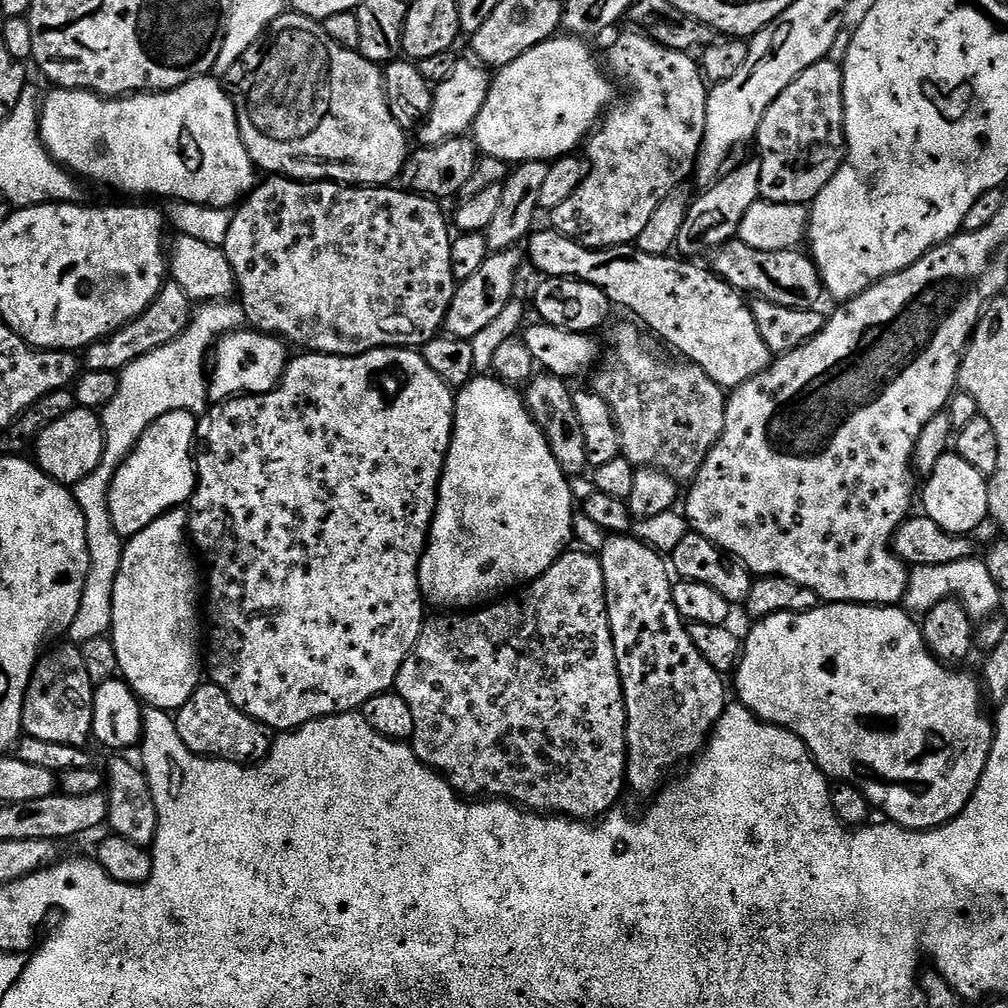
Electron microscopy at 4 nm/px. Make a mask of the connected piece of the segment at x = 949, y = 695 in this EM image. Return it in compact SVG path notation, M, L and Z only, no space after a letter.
M824 602L824 603L821 603L821 604L820 604L820 605L819 605L819 606L817 606L817 607L815 607L815 608L811 608L811 609L810 609L810 610L809 610L809 611L808 611L808 612L779 612L779 613L778 613L778 614L774 614L774 615L773 615L773 616L767 616L767 618L765 618L765 620L758 620L758 621L755 621L755 623L753 623L753 624L752 624L752 625L751 625L751 626L752 626L752 627L753 627L753 628L752 628L752 629L750 629L750 630L749 630L749 632L748 632L748 637L747 637L747 636L746 636L746 635L745 635L745 636L744 636L744 637L743 637L743 640L742 640L742 651L741 651L741 653L740 653L740 659L739 659L739 661L738 661L738 663L737 663L737 665L736 665L736 667L735 667L735 669L734 669L734 677L735 677L735 676L736 676L736 692L735 692L735 688L734 688L734 696L735 696L735 699L736 699L736 700L737 700L737 701L739 701L739 703L741 703L741 704L743 704L743 705L744 705L744 707L746 707L746 708L748 708L748 709L749 709L749 710L751 710L751 711L752 711L752 712L753 712L753 714L754 714L754 715L755 715L755 716L757 716L757 718L758 718L758 719L760 719L760 720L765 720L765 722L767 722L767 723L768 723L768 724L776 724L776 725L777 725L777 726L778 726L778 727L780 727L780 728L785 728L785 730L787 730L787 732L792 732L792 733L794 733L794 734L795 734L795 735L796 735L796 736L797 736L797 737L798 737L798 738L799 738L799 740L801 740L801 742L803 742L803 744L805 744L805 745L806 745L806 746L807 746L807 748L808 748L808 753L810 753L810 754L811 754L811 756L812 756L812 757L814 757L814 758L815 758L815 760L816 760L816 764L817 764L817 765L818 765L818 767L819 767L819 768L820 768L820 770L821 770L821 772L823 772L823 773L824 773L824 775L825 775L825 776L827 776L827 777L828 777L828 779L829 779L829 781L832 781L832 782L843 782L843 783L845 783L845 784L851 784L851 785L852 785L852 786L853 786L853 787L855 787L855 788L859 788L859 789L860 789L860 790L861 790L861 791L862 791L862 792L863 792L863 794L864 794L864 796L865 796L865 798L866 798L866 799L867 799L867 800L868 800L868 802L869 802L869 804L870 804L870 805L871 805L871 807L872 807L872 808L873 808L873 809L876 809L876 810L878 810L878 808L881 808L881 810L882 810L882 811L884 811L884 812L885 812L885 814L886 814L886 815L888 815L888 816L885 816L885 817L887 817L887 819L888 819L888 820L889 820L889 821L891 821L891 823L893 823L893 824L899 824L899 825L900 825L900 827L901 827L901 828L907 828L907 829L909 829L909 830L927 830L927 829L930 829L930 828L941 828L941 826L943 826L943 825L944 825L944 824L948 824L948 823L950 823L950 822L951 822L951 821L952 821L952 820L953 820L953 818L954 818L954 817L956 817L956 815L958 815L958 813L959 813L959 812L961 812L961 810L963 810L963 809L964 809L964 807L966 807L966 806L967 806L967 804L968 804L968 803L969 803L969 802L970 802L970 798L971 798L971 797L972 797L972 795L973 795L973 794L974 794L974 790L975 790L975 789L976 789L976 787L977 787L977 786L978 786L978 782L979 782L979 781L980 781L980 779L981 779L981 778L982 778L982 770L986 770L986 762L987 762L987 761L988 761L988 759L989 759L989 758L990 758L990 750L991 750L991 749L992 749L992 741L993 741L993 739L994 739L994 720L993 720L993 717L992 717L992 716L991 716L991 715L989 715L989 716L984 716L984 708L983 708L983 706L982 706L982 705L980 705L980 696L981 696L981 700L982 700L982 684L981 684L981 681L980 681L980 680L979 680L979 679L977 679L977 677L976 677L976 680L975 680L975 678L974 678L974 677L972 677L972 676L971 676L971 674L970 674L970 673L968 673L968 672L960 672L960 671L964 671L964 670L957 670L957 669L956 669L956 668L955 668L955 667L952 667L952 666L949 666L949 665L947 665L947 664L945 664L945 663L944 663L944 661L943 661L943 660L939 660L939 659L938 659L938 658L937 658L937 656L935 656L935 654L934 654L934 653L933 653L933 652L932 652L932 651L930 651L930 649L928 649L928 647L927 647L927 646L926 646L926 642L925 642L925 641L924 641L924 633L923 633L923 631L922 631L922 628L921 628L921 625L920 625L920 624L919 624L919 623L917 623L917 621L916 621L916 624L915 624L915 622L914 622L914 621L912 621L912 620L911 620L911 618L912 618L912 619L913 619L913 617L912 617L912 616L911 616L911 615L909 615L909 613L908 613L908 612L907 612L907 611L905 611L905 609L904 609L904 608L903 608L903 607L900 607L900 606L873 606L873 605L870 605L870 604L829 604L829 603L827 603L827 602Z

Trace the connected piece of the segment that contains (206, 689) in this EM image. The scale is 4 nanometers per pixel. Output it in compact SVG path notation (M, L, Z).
M211 682L201 683L193 696L178 709L174 719L186 747L209 760L229 760L235 764L251 766L265 760L268 751L272 749L273 729L238 710L227 694Z

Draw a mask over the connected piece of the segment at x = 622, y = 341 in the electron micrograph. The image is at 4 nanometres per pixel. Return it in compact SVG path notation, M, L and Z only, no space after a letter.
M635 323L632 324L617 326L612 336L612 349L609 352L607 349L595 373L594 391L612 407L612 416L620 432L620 451L633 466L656 468L677 482L691 482L695 480L698 470L702 470L702 462L706 462L718 438L722 438L722 430L726 426L728 396L725 389L716 385L696 364L675 364L672 360L655 356L644 341L645 333Z

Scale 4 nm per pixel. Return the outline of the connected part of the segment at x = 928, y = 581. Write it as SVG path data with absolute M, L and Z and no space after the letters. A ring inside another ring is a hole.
M980 558L950 562L950 566L926 566L911 569L908 577L908 593L904 596L903 603L913 613L927 614L938 602L949 598L959 600L973 621L983 622L995 613L992 611L999 606L1002 593L998 586L994 586L990 578L990 570L986 570L983 559Z

